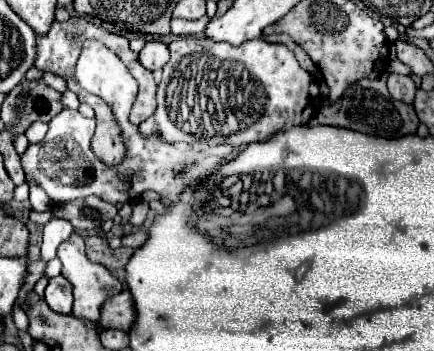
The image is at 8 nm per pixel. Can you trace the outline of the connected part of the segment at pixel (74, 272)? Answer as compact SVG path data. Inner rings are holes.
M72 233L68 241L64 241L58 247L58 257L64 257L64 267L62 267L62 275L68 277L68 281L72 283L74 289L74 315L80 319L88 319L88 321L98 321L100 319L100 309L104 305L104 301L116 293L122 291L122 283L114 277L106 267L92 263L86 253L84 253L84 237L78 233Z

